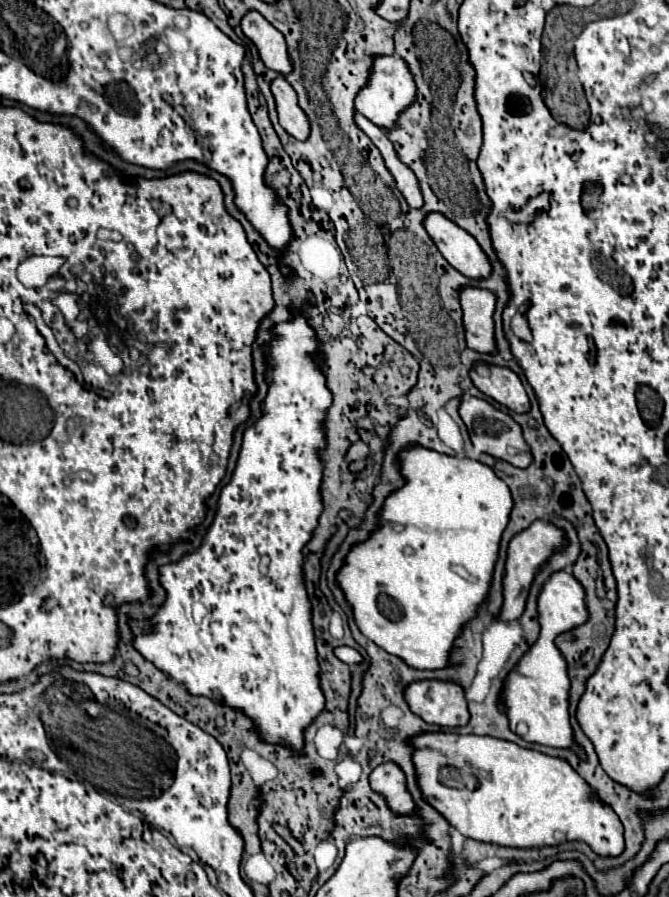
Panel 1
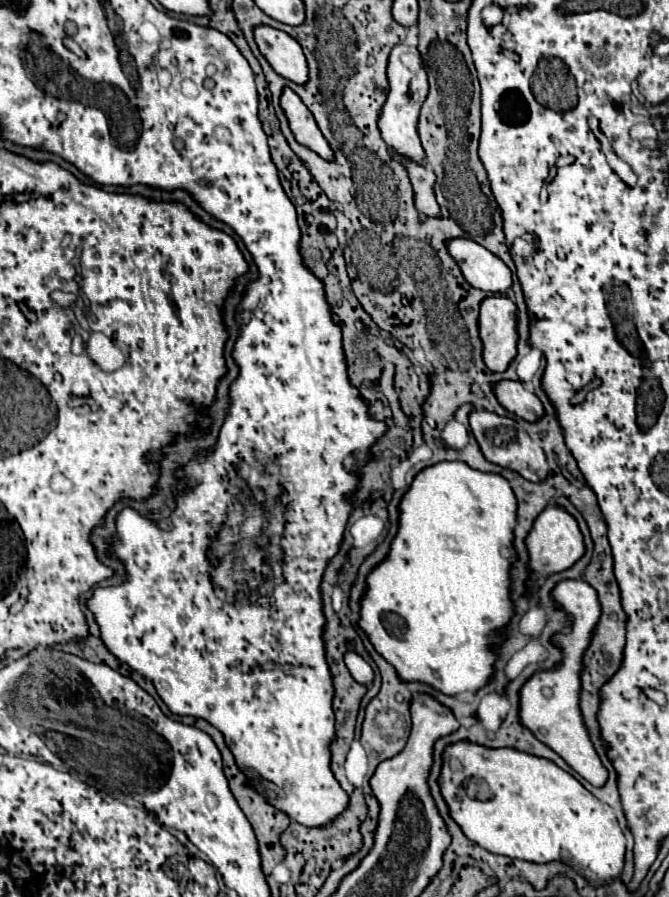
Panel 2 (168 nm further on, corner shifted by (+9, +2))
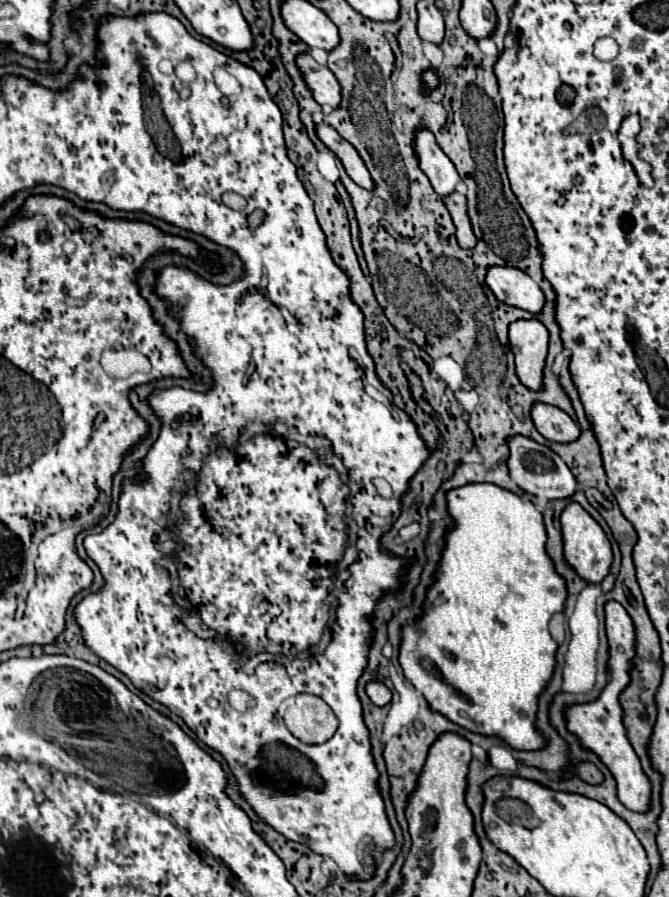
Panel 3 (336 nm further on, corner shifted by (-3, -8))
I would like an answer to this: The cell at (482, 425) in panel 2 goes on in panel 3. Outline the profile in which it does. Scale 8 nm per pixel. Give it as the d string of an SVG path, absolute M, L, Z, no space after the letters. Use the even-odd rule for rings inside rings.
M515 435L513 439L509 439L509 447L511 447L511 457L507 465L509 465L511 479L525 493L531 493L541 499L567 499L575 493L577 479L573 477L567 463L557 453L553 453L549 447L539 445L533 439L525 439L523 435Z

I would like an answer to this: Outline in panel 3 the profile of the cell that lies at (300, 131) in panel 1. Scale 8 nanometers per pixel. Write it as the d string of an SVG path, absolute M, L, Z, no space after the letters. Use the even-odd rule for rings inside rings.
M325 123L317 125L317 135L319 135L321 141L341 159L347 175L349 175L359 187L365 187L365 189L369 189L369 191L375 189L375 183L373 183L373 179L371 179L369 169L365 167L361 155L357 153L357 149L355 149L349 141L345 141L333 127L329 127L329 125L325 125Z

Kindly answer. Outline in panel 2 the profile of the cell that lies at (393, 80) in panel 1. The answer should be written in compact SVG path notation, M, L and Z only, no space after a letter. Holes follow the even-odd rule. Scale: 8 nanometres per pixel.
M405 43L393 47L391 59L387 63L387 81L389 81L387 99L377 115L379 133L391 149L397 149L397 153L405 153L409 159L421 163L425 159L425 153L423 153L421 141L417 137L417 117L419 117L419 109L427 97L429 85L427 85L427 73L425 73L417 47L409 47Z

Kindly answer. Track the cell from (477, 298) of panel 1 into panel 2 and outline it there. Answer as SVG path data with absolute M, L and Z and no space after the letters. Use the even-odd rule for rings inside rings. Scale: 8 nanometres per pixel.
M505 295L485 297L479 305L483 361L491 371L505 371L515 357L515 305Z

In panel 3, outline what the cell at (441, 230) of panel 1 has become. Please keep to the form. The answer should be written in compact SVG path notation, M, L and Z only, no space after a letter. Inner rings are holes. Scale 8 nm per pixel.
M489 267L485 285L503 303L525 309L533 315L539 315L543 305L545 305L545 293L521 269L515 269L515 267Z

